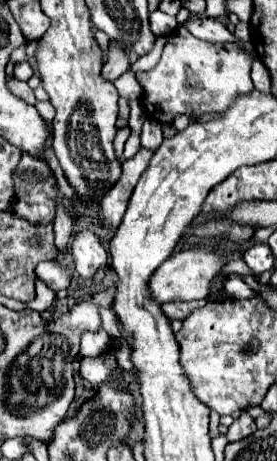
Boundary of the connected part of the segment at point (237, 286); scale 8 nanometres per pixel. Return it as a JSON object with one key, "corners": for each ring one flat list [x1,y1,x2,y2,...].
{"corners":[[231,274,231,278,225,282,225,292,229,298,253,298,253,296,257,296,257,292,253,288,249,288,245,282,241,282,241,278,237,274]]}

